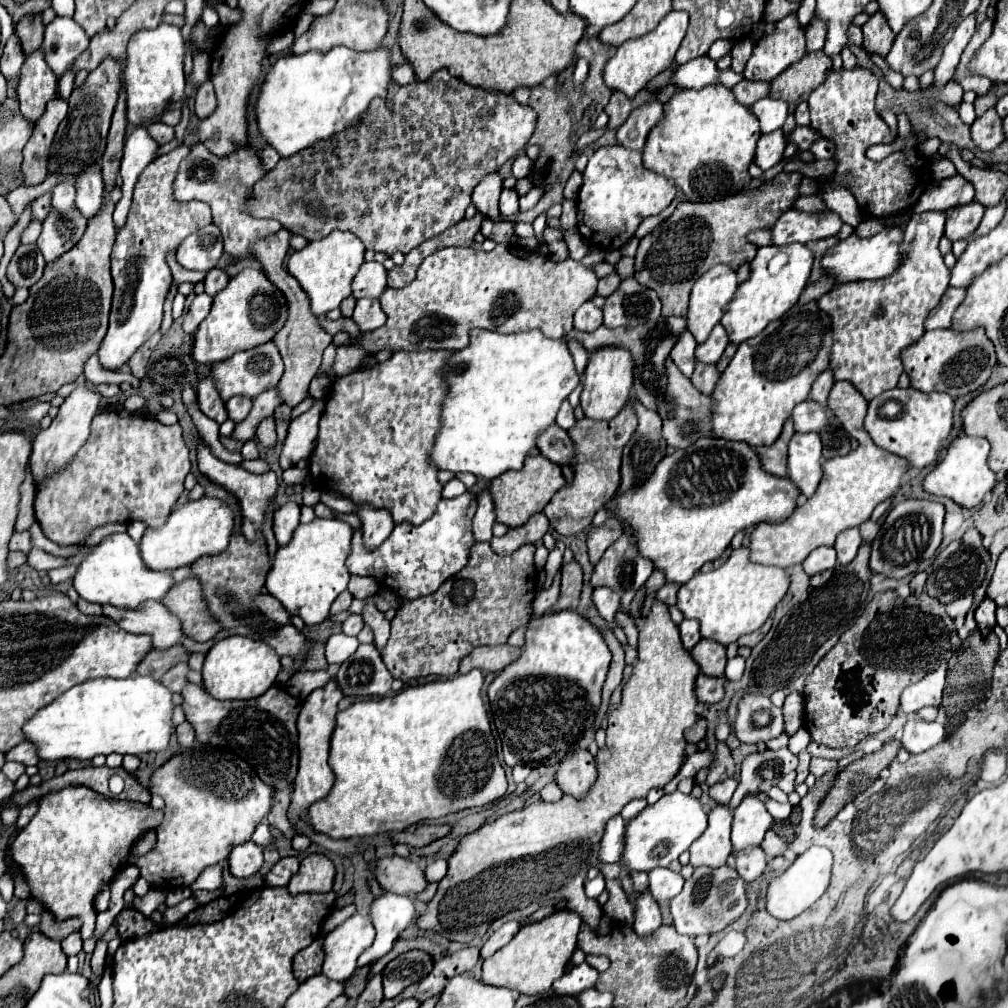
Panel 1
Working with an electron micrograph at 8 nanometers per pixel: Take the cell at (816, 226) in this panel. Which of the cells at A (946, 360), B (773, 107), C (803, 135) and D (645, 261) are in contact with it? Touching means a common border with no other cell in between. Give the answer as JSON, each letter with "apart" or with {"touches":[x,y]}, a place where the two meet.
{"A":"apart","B":"apart","C":"apart","D":{"touches":[779,217]}}

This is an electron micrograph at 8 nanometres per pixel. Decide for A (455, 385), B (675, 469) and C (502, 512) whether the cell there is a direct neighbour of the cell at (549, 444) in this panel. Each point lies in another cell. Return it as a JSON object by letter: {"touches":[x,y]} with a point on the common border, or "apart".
{"A":{"touches":[541,432]},"B":"apart","C":{"touches":[550,460]}}

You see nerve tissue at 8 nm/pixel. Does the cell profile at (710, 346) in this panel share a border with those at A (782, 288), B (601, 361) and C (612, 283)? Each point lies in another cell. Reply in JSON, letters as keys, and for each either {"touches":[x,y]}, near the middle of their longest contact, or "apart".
{"A":{"touches":[725,331]},"B":"apart","C":"apart"}

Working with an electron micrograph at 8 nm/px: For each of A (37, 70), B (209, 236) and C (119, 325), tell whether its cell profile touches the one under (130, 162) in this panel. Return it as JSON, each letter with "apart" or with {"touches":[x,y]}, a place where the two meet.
{"A":"apart","B":"apart","C":{"touches":[132,195]}}

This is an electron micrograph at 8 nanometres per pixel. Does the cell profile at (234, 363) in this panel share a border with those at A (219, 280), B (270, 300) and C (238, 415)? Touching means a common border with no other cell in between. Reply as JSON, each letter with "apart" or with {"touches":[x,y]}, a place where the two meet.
{"A":"apart","B":{"touches":[241,351]},"C":{"touches":[239,395]}}

